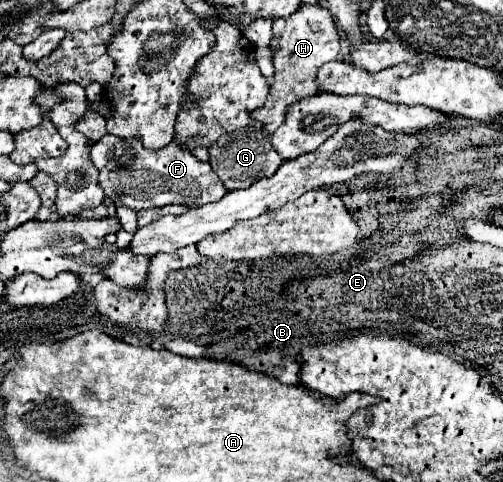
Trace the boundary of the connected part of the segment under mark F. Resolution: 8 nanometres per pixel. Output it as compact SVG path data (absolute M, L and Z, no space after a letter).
M106 134L100 142L92 144L92 162L100 170L100 186L104 188L106 196L114 200L116 206L128 206L132 210L144 210L154 206L166 204L186 204L189 208L216 202L226 194L225 186L218 180L216 172L208 162L200 162L188 148L182 148L178 142L172 142L160 150L148 150L136 138L116 138Z

